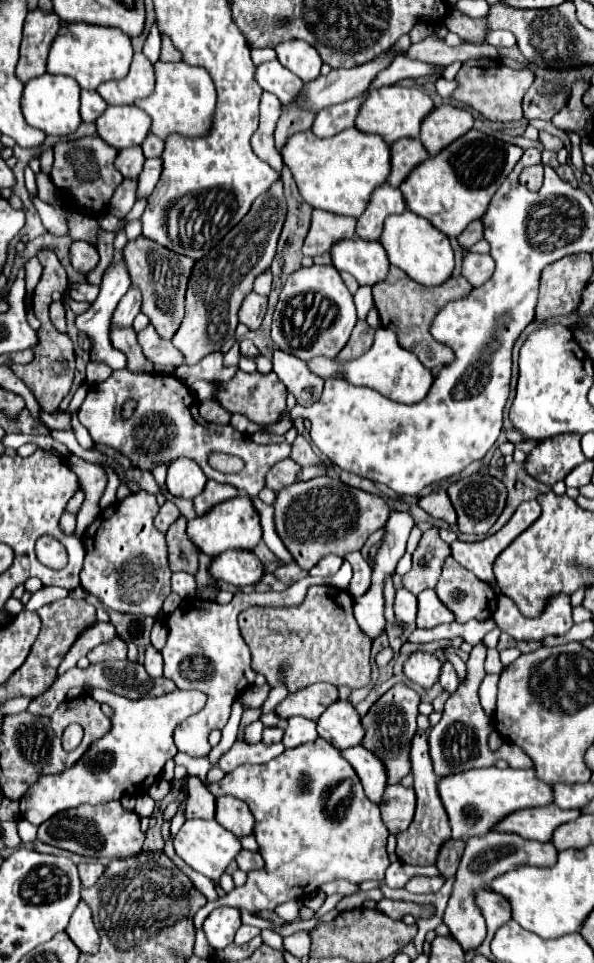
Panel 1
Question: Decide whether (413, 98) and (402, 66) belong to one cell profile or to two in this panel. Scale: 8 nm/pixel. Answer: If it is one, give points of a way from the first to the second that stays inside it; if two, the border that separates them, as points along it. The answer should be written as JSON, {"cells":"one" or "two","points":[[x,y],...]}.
{"cells":"two","points":[[370,90],[378,89],[379,87],[384,87],[387,85],[403,83]]}

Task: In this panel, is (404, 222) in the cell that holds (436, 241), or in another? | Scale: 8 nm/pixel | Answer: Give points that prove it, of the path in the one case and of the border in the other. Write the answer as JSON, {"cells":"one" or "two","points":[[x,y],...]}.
{"cells":"one","points":[[419,237]]}

